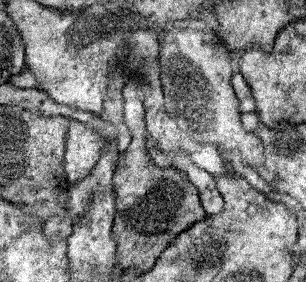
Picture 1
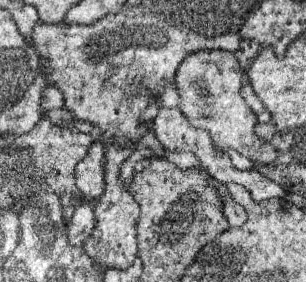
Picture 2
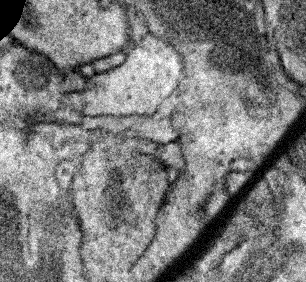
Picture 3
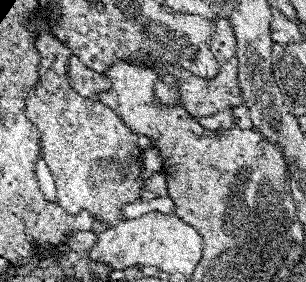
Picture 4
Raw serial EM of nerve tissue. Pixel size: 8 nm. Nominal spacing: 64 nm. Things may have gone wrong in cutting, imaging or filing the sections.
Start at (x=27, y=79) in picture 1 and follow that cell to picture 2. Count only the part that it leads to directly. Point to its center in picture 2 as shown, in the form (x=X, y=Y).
(x=53, y=98)

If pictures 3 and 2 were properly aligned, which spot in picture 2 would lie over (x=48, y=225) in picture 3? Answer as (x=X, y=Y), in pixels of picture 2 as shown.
(x=224, y=271)

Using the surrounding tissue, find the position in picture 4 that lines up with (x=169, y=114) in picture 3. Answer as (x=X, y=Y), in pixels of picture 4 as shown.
(x=169, y=200)

